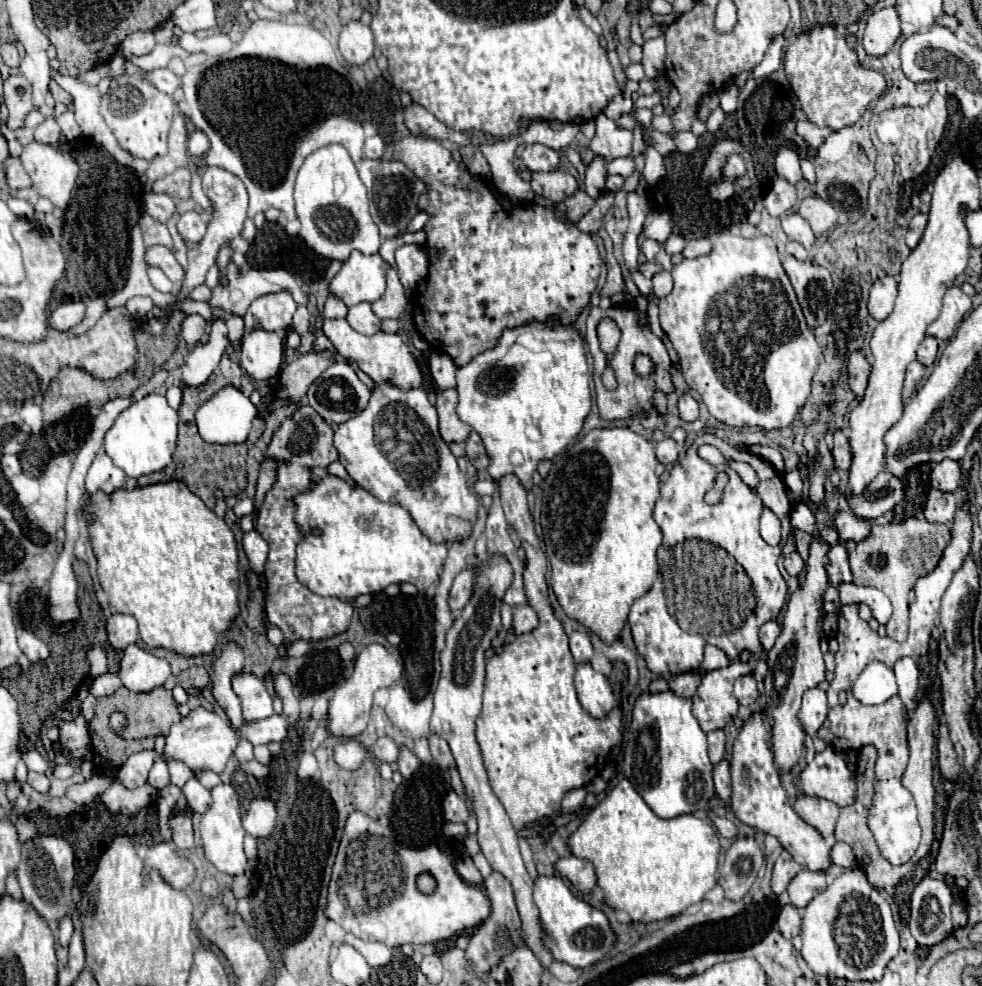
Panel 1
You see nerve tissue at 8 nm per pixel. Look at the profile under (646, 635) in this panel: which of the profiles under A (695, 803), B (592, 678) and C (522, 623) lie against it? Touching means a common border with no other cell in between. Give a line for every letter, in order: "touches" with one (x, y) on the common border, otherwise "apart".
A: touches (696, 718)
B: apart
C: apart

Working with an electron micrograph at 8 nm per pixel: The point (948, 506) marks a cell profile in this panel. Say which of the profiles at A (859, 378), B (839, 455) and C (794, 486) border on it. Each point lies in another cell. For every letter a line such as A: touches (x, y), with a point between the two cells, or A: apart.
A: apart
B: apart
C: apart

